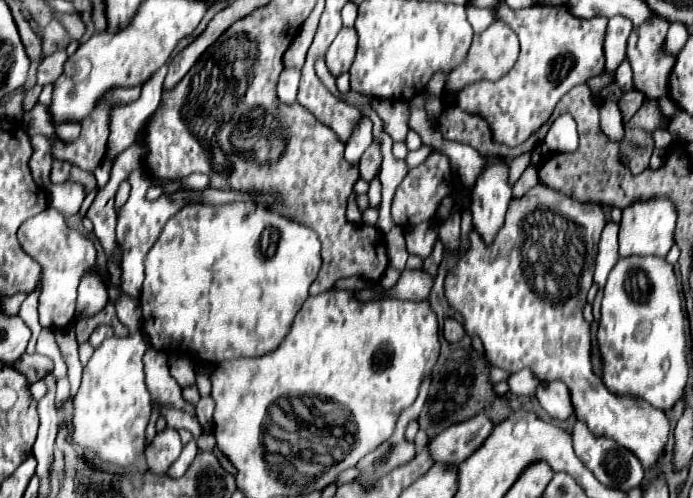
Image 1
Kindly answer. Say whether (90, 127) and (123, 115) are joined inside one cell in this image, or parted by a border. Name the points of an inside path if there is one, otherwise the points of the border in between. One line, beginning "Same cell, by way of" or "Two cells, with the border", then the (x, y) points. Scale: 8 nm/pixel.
Two cells, with the border (107, 155), (108, 138), (110, 137), (110, 114), (116, 106), (136, 102), (141, 96), (141, 87)

